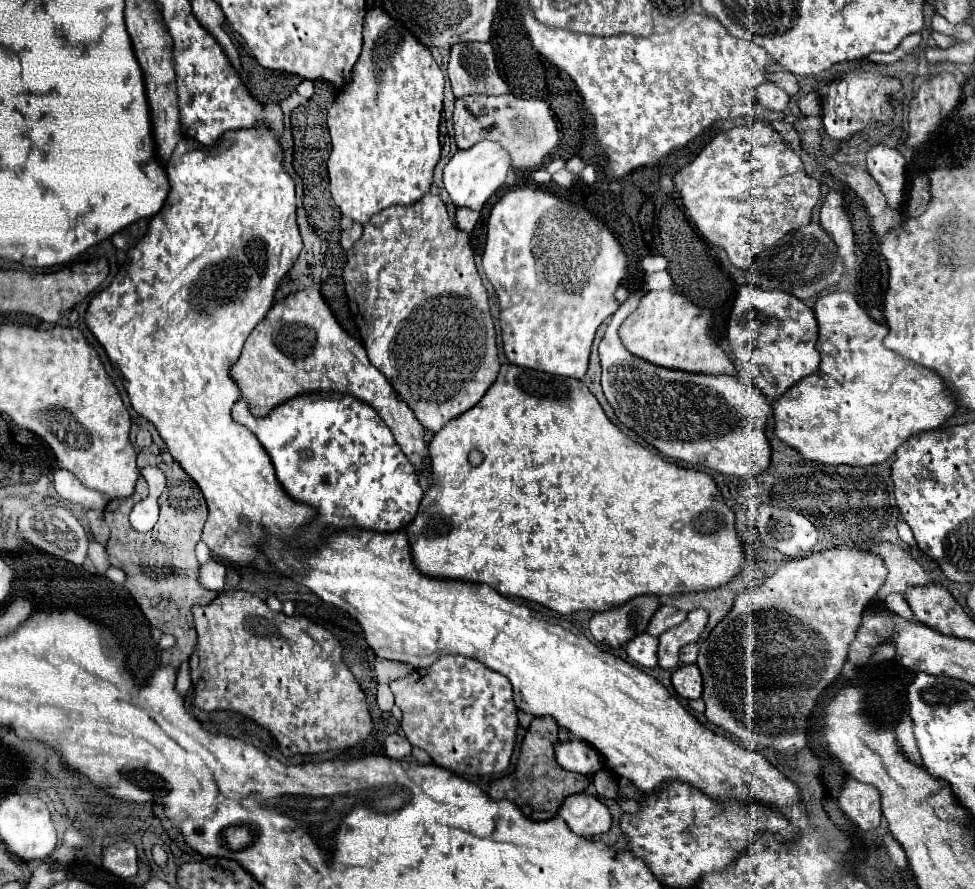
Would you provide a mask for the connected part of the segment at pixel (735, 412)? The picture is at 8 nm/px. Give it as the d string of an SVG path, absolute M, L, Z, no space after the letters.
M644 290L632 292L630 298L616 310L598 348L602 364L602 390L618 420L668 458L706 466L728 476L762 474L768 468L772 454L770 442L764 434L766 422L772 416L772 406L766 402L764 394L756 386L748 386L734 376L690 376L688 372L668 372L668 368L654 368L652 364L630 356L630 352L626 352L626 348L622 348L622 342L618 340L618 328L622 320L638 308L642 296Z

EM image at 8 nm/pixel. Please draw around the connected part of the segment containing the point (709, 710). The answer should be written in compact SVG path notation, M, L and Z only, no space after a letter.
M840 546L790 560L772 576L764 578L760 586L738 592L728 616L700 642L696 664L704 678L702 700L706 702L706 718L748 746L770 748L788 756L806 748L806 730L814 706L824 688L838 678L860 626L862 612L884 580L886 566L878 556Z

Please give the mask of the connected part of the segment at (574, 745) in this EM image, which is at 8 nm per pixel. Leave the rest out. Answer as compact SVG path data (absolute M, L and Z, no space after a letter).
M558 740L554 744L554 756L556 762L564 768L564 770L572 770L572 772L580 772L580 774L596 774L598 770L602 770L602 762L598 752L586 744L584 740Z

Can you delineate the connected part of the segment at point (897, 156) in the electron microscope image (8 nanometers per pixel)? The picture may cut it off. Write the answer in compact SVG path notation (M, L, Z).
M884 144L872 146L866 154L866 168L870 176L880 184L888 206L898 210L904 202L904 156L896 148L888 148Z

